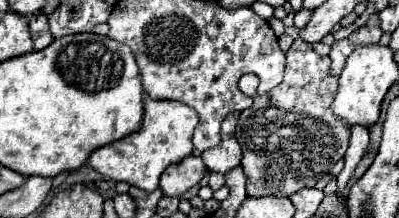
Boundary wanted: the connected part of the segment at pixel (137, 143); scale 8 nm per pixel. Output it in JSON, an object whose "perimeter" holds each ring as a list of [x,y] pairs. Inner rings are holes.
{"perimeter":[[[145,97],[143,125],[131,137],[125,137],[113,145],[99,147],[91,153],[89,165],[107,179],[125,181],[147,193],[159,187],[159,177],[167,165],[179,163],[193,153],[193,129],[197,127],[197,111],[177,101],[155,101]]]}

